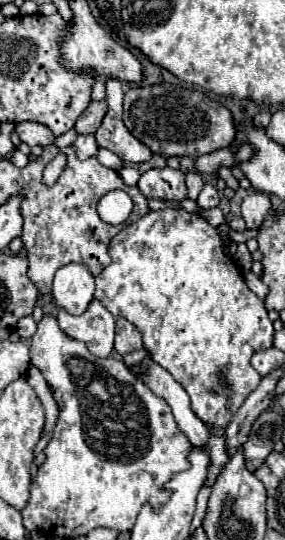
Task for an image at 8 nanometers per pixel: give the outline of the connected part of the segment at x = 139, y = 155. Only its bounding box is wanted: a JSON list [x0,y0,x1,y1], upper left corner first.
[95,78,153,162]

